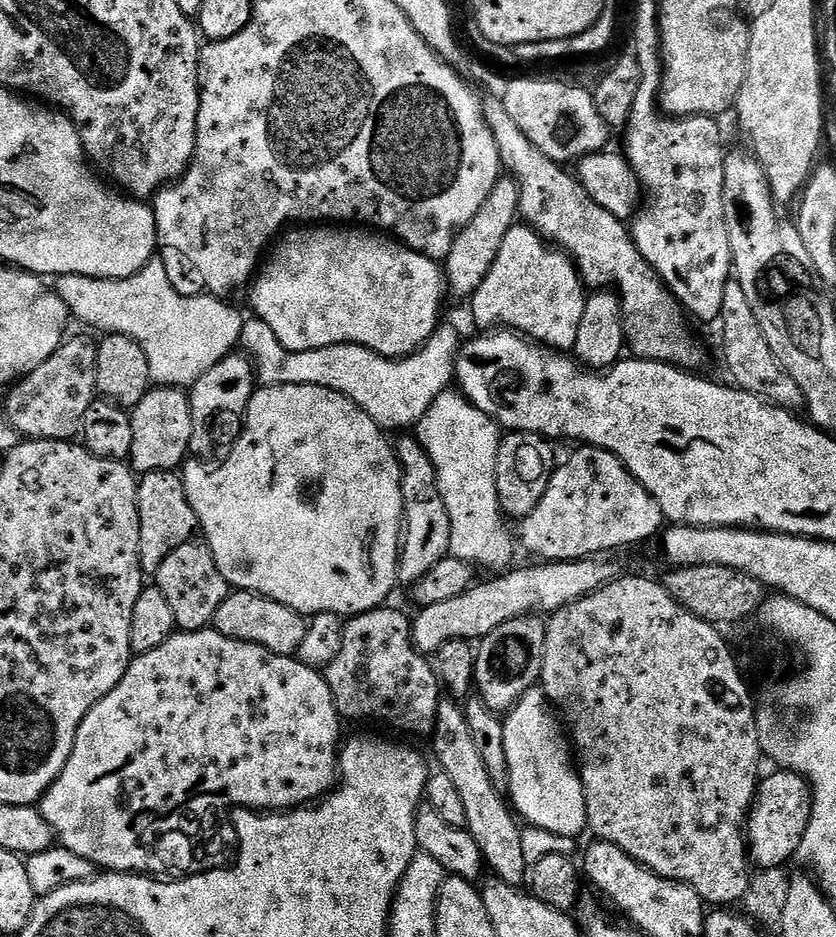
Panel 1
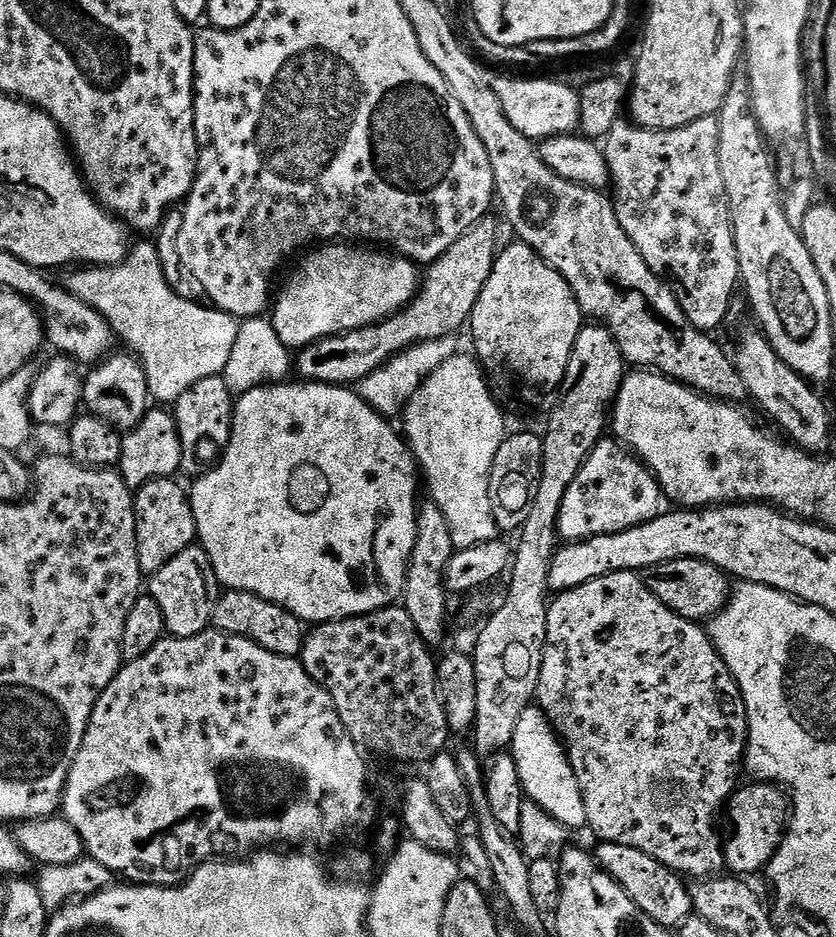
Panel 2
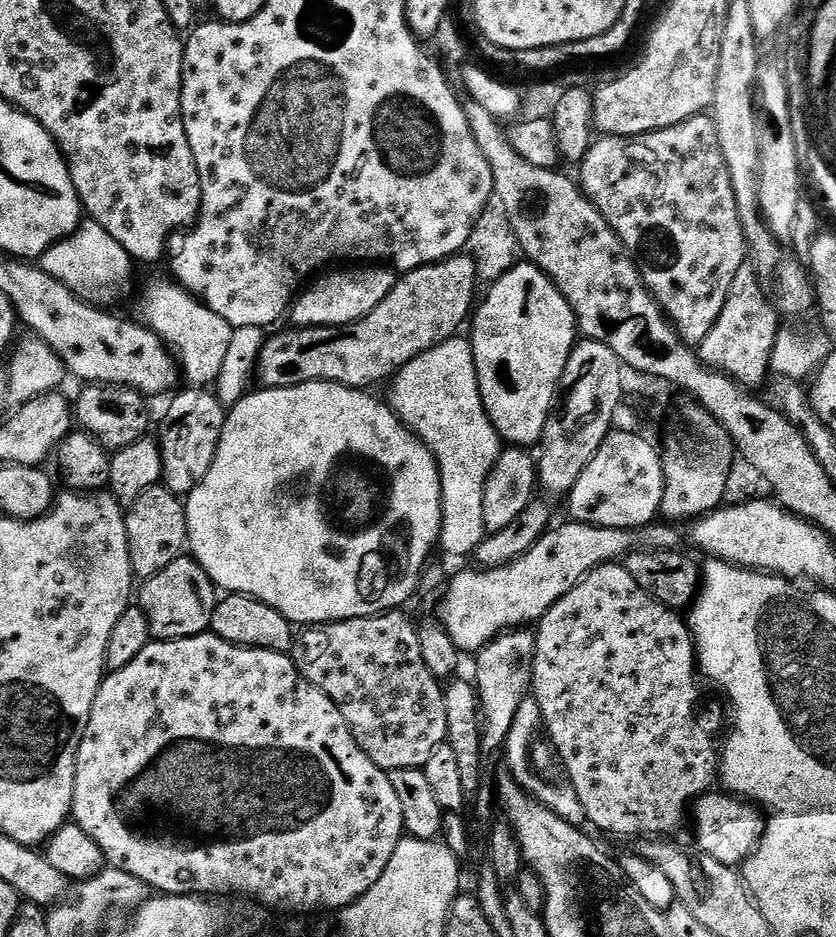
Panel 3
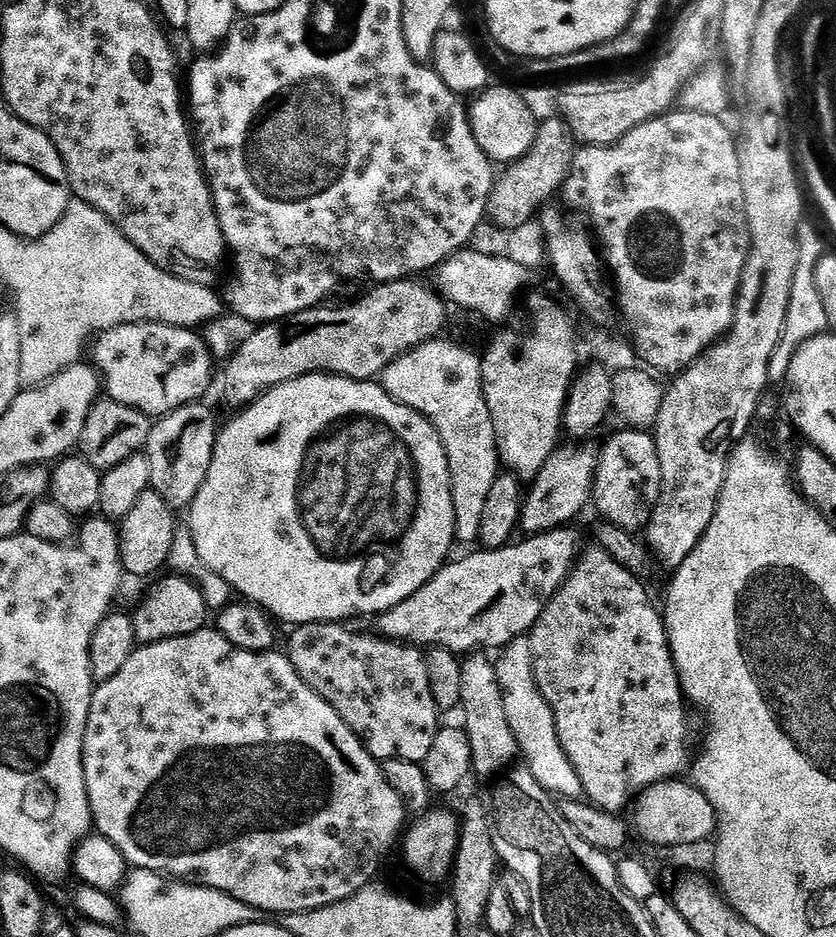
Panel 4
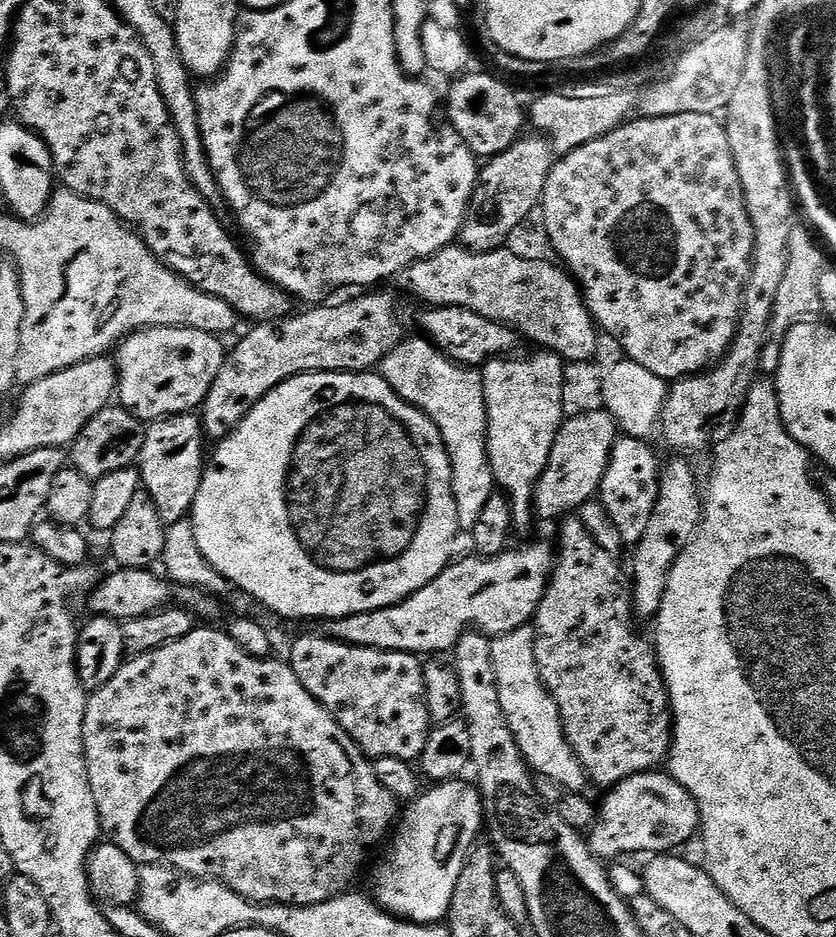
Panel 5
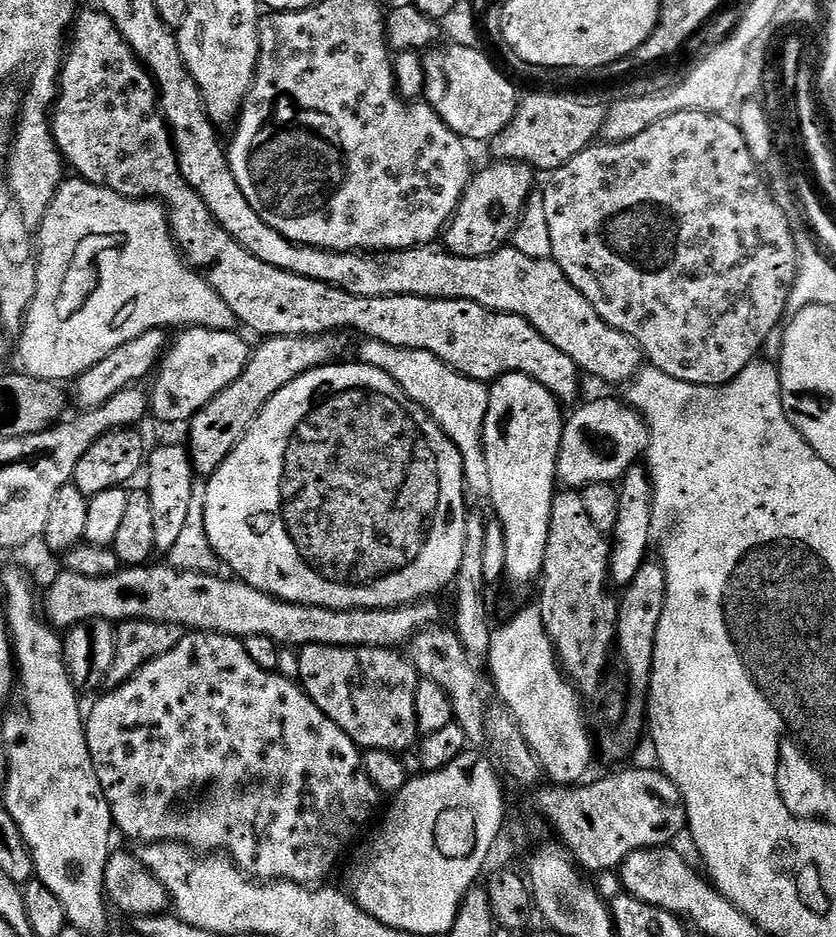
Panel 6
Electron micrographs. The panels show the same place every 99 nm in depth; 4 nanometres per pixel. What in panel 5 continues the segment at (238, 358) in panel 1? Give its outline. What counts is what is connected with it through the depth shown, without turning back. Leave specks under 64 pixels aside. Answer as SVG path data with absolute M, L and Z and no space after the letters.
M196 414L168 416L147 425L146 442L138 461L143 491L150 494L165 526L189 519L206 467L206 437Z

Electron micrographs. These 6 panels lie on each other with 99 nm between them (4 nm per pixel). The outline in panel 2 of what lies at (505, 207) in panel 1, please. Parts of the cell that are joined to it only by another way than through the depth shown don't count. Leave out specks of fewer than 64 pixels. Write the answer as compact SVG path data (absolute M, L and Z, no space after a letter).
M483 216L466 235L454 242L454 246L450 246L450 250L446 250L446 254L423 269L416 299L401 312L395 312L381 324L371 324L353 332L341 332L338 336L327 336L307 344L295 353L295 371L300 371L304 375L301 377L308 382L356 386L362 378L374 374L374 370L378 370L399 352L405 352L422 342L456 336L459 328L471 321L478 294L482 294L486 278L490 278L498 255L494 216Z

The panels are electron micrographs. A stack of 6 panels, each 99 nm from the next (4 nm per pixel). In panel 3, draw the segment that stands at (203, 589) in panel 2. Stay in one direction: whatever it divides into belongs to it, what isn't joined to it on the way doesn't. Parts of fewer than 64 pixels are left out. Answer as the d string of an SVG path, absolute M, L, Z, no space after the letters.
M188 554L170 562L166 570L154 574L154 578L143 581L138 588L138 606L150 622L153 640L190 638L209 631L217 603L216 585L208 577L206 570L202 570L200 563Z

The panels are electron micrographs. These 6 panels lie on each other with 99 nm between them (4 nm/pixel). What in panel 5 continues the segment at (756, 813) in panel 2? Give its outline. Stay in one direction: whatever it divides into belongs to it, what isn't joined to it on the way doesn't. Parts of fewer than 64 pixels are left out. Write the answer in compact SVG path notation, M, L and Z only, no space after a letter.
M667 771L639 772L621 784L612 785L608 796L598 804L596 823L587 833L588 847L601 861L609 862L615 856L628 856L631 852L668 854L697 835L700 811L694 798Z

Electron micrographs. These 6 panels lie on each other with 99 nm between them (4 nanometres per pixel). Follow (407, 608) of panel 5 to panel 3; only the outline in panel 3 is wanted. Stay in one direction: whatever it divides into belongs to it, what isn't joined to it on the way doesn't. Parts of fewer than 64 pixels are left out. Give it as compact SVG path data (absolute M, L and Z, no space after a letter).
M567 522L544 533L525 555L497 568L471 566L447 581L439 597L438 622L450 634L461 653L475 654L501 632L519 629L527 620L539 622L578 582L598 566L619 561L640 549L653 552L676 550L680 545L679 527L653 522L647 528L599 528L593 524Z

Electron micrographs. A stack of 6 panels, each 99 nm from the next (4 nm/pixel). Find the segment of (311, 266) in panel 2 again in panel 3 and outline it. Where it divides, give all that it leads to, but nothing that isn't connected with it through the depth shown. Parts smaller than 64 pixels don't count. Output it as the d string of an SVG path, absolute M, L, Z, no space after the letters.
M348 266L345 268L348 268L345 272L332 270L321 275L297 295L290 309L290 320L295 327L334 326L337 328L343 324L358 322L366 318L370 310L374 310L374 306L378 306L378 302L382 302L386 294L390 294L390 290L394 290L398 279L397 273L388 266Z

